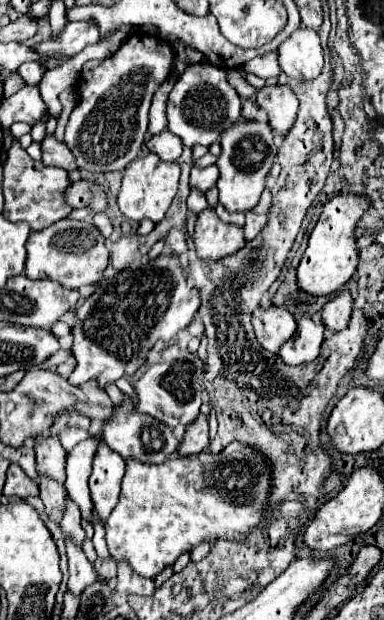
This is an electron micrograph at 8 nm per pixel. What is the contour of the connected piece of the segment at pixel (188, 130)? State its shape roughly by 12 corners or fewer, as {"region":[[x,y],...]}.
{"region":[[189,65],[167,101],[169,131],[205,145],[241,119],[225,69]]}

